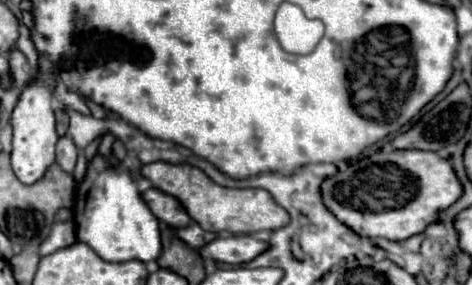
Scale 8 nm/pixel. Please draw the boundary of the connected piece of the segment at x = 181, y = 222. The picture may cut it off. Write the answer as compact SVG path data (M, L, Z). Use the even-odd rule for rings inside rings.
M149 188L147 192L143 192L143 200L147 202L149 210L165 224L173 226L173 228L185 228L191 224L189 214L185 212L185 208L173 198L163 194L157 188Z

